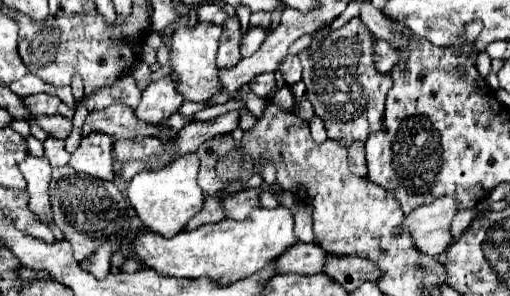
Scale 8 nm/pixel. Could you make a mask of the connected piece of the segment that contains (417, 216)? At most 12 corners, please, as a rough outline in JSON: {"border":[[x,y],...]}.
{"border":[[443,196],[403,220],[415,246],[439,258],[453,242],[457,200]]}

